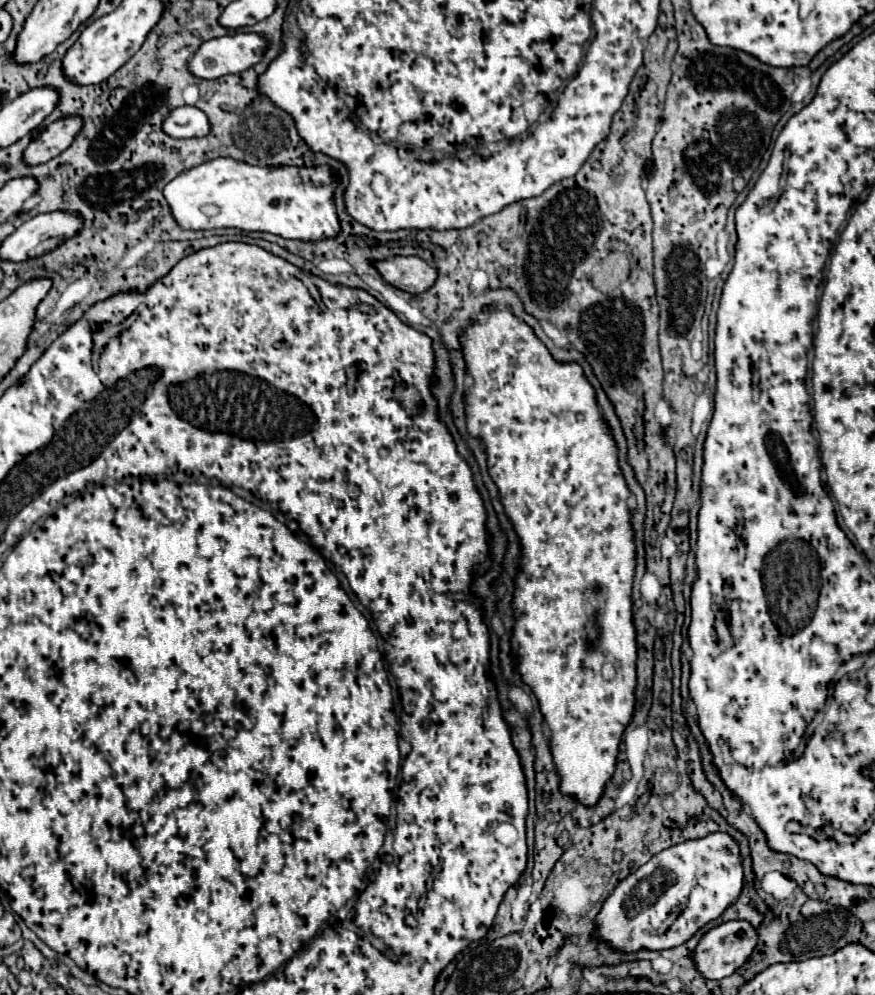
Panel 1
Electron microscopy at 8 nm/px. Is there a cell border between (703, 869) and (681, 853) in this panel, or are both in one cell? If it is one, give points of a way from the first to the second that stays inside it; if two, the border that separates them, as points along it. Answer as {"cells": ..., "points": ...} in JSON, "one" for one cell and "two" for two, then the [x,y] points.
{"cells":"one","points":[[692,861]]}

